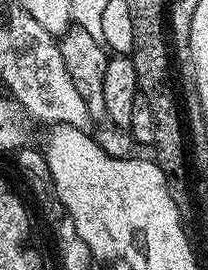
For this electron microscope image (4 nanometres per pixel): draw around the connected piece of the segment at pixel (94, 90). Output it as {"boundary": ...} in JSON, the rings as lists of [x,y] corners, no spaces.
{"boundary":[[[73,26],[59,40],[62,61],[66,61],[66,73],[70,73],[70,81],[74,81],[74,89],[78,89],[83,104],[86,105],[90,134],[96,140],[98,146],[106,153],[110,153],[112,159],[126,159],[133,154],[134,140],[129,128],[114,125],[110,121],[110,112],[106,109],[106,101],[103,95],[103,84],[106,77],[106,65],[110,58],[109,52],[103,43],[94,41],[90,34],[78,26]]]}

